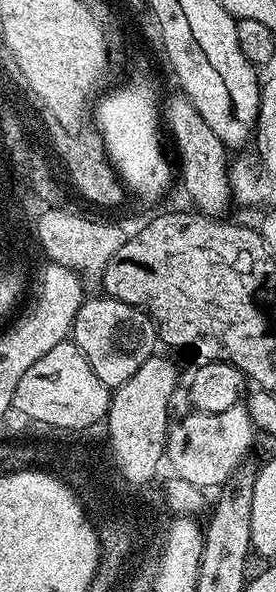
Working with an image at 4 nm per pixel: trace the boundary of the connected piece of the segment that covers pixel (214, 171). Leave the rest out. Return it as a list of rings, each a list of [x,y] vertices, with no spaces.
[[[174,92],[174,97],[166,96],[163,101],[163,125],[173,136],[173,145],[181,156],[179,163],[179,177],[185,180],[185,189],[193,196],[198,210],[206,217],[220,218],[231,206],[233,201],[233,188],[229,185],[231,172],[231,157],[228,157],[227,146],[221,142],[219,135],[207,127],[203,115],[195,111],[184,93]]]

